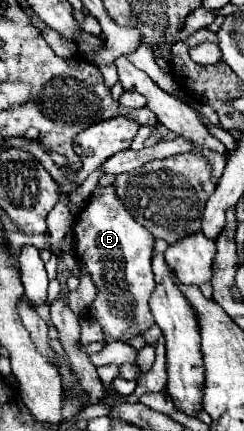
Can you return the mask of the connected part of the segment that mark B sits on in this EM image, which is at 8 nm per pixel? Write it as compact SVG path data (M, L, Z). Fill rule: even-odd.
M95 187L87 205L75 221L77 257L89 269L99 293L89 307L89 315L115 339L125 341L147 331L155 321L149 311L149 297L155 289L151 257L155 239L123 207L115 187Z

